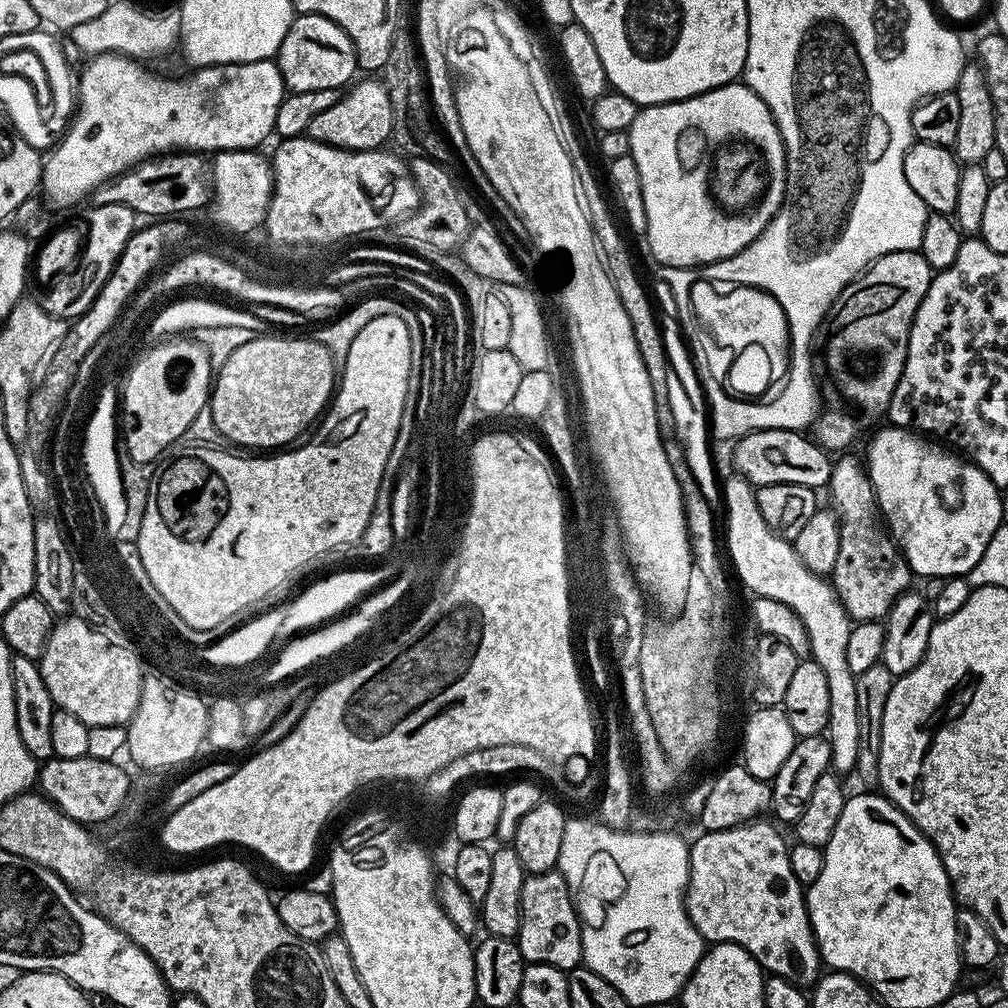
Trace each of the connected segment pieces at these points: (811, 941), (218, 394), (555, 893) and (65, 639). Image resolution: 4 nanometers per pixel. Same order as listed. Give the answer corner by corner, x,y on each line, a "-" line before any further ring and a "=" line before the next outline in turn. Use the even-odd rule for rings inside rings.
768,818
749,820
746,824
717,832
704,832
696,841
691,841
686,889
688,916
705,941
742,946
765,973
781,976
808,990
822,975
822,961
808,917
806,888
794,878
794,870
790,870
789,841
784,841
781,829
771,819
764,819
=
256,334
252,341
248,341
246,344
242,344
242,346
236,348
236,350
228,356
228,360
224,362
220,370
217,371
212,384
208,405
213,416
217,433
222,438
224,436
226,439
240,446
250,446
252,448
249,449
252,450
280,450
285,446
291,445
293,442
299,441
301,437
303,437
305,433
317,423
318,417
325,411
325,409
327,409
337,384
337,361
333,360
330,350
326,350
326,346
322,346
319,339
312,338
312,340
299,340
296,336
262,336
262,334
=
558,870
550,872
533,872
525,875
520,903
520,935
518,937
520,952
529,964
545,964
555,968
571,970
581,963
584,951
580,937
580,915
576,913
576,904
570,894
566,878
=
65,615
53,623
52,633
48,636
38,663
42,682
46,682
46,690
50,690
52,703
59,711
74,714
74,718
82,718
82,722
89,728
119,724
127,726
132,720
132,715
138,710
146,672
145,669
140,669
142,660
136,649
127,643
117,642
100,634
97,629
76,615

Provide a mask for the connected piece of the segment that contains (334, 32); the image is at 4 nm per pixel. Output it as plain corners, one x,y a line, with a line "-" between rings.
300,14
293,19
290,30
286,30
286,38
282,38
282,46
276,51
274,59
280,68
285,89
289,93
331,88
340,90
343,89
343,84
347,85
358,72
354,46
346,30
330,22
330,18
318,14

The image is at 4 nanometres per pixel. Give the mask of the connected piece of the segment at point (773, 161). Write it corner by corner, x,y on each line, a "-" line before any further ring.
743,82
723,84
721,88
712,88
700,96
691,96
689,100
673,100
671,104
650,104
637,111
634,122
628,127
628,151
638,166
642,182
642,202
646,210
646,237
648,248
657,260
657,265
665,268
699,268
738,254
750,242
754,242
766,230
766,226
778,214
783,206
786,193
790,188
788,179
788,153
784,151
784,139
771,110

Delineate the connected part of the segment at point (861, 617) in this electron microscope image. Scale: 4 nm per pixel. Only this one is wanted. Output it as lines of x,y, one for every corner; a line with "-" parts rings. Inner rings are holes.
852,454
841,455
832,465
830,504
840,517
840,546
830,583
853,621
880,622
887,617
900,595
909,591
911,584
908,583
914,580
914,573
882,523
867,467
861,457
859,460
856,456
848,455

